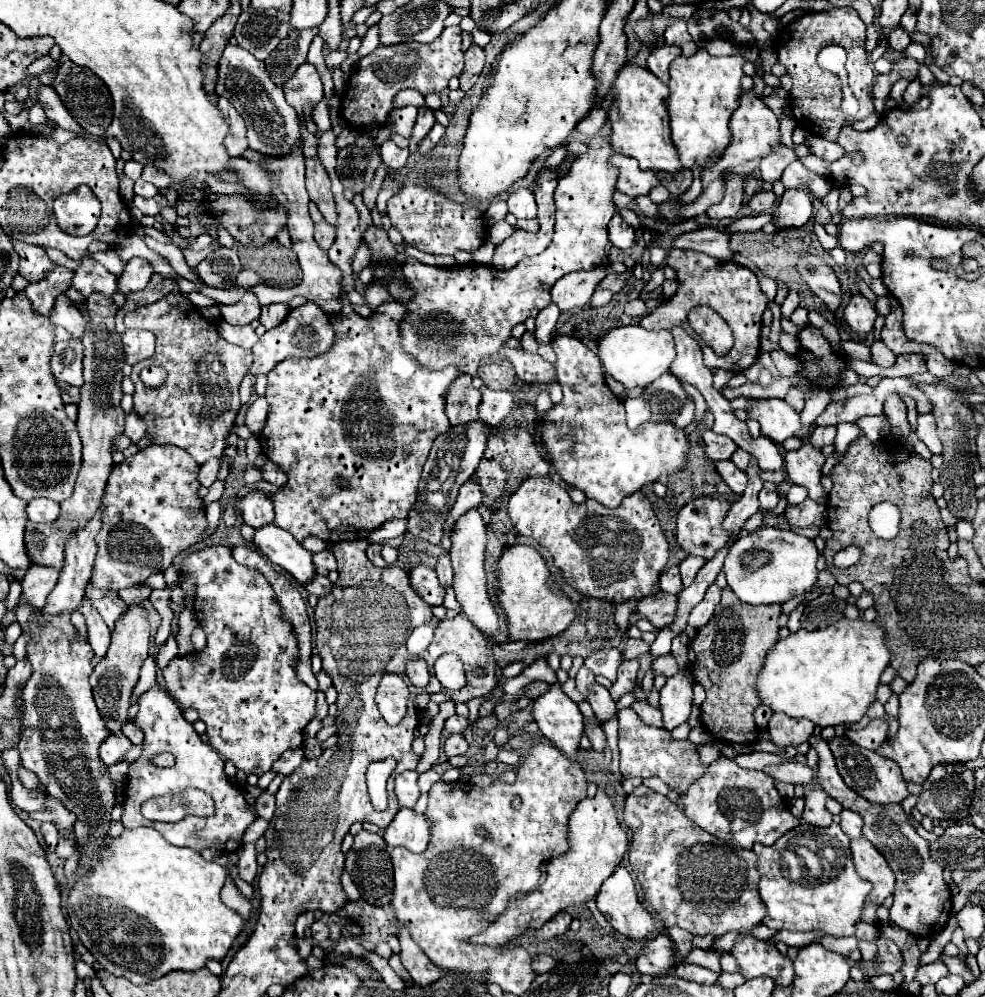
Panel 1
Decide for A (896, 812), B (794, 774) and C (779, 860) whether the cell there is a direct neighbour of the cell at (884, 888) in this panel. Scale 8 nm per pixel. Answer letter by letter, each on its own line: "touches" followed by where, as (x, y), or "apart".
A: touches (884, 858)
B: apart
C: touches (861, 877)

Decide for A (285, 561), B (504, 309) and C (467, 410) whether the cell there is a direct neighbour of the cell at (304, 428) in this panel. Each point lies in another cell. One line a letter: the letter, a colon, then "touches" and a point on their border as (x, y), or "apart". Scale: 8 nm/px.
A: touches (288, 532)
B: touches (412, 356)
C: touches (444, 404)

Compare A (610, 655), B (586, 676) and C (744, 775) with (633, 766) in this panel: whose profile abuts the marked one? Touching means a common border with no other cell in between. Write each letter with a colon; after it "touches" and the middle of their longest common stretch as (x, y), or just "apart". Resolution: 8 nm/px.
A: apart
B: apart
C: touches (694, 782)

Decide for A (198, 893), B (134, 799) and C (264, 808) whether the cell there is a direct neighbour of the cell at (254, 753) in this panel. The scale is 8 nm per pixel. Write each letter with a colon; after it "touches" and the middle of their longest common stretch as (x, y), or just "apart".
A: apart
B: touches (214, 748)
C: apart

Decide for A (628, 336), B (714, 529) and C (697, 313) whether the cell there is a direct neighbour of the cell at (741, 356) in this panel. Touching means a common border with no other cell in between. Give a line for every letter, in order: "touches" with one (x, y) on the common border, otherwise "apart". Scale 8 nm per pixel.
A: touches (654, 329)
B: apart
C: touches (722, 318)

